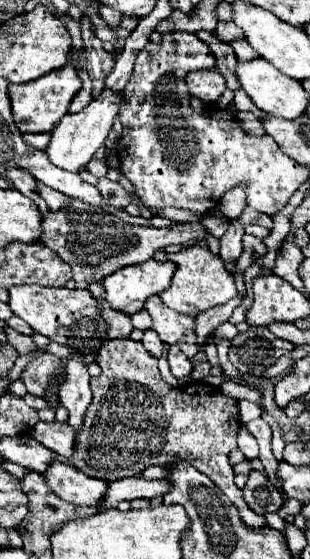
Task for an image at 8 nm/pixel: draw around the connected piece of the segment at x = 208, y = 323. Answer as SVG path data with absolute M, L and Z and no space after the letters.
M234 297L230 299L230 303L226 305L218 305L210 311L202 311L202 315L196 315L194 319L194 333L198 335L198 347L202 349L204 339L208 337L208 333L212 333L214 329L218 329L224 321L230 319L232 311L242 303L242 297Z

